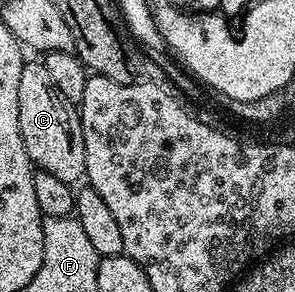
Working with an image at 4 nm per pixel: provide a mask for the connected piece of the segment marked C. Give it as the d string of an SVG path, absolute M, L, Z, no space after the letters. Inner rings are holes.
M42 60L27 61L20 72L20 136L31 163L52 176L74 184L86 172L82 119L75 103L60 94Z

